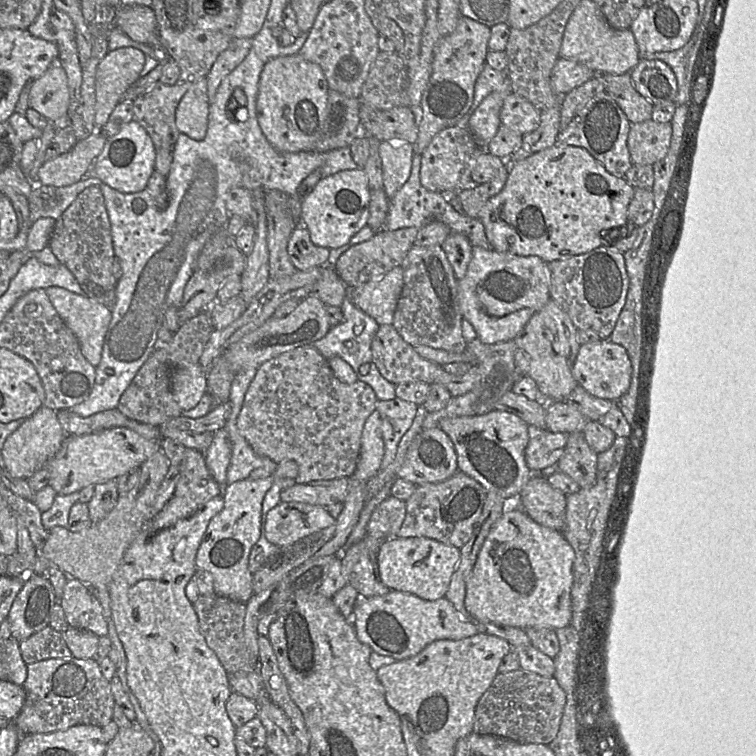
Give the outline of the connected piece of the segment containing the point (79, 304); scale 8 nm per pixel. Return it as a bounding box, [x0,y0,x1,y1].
[45,287,111,367]

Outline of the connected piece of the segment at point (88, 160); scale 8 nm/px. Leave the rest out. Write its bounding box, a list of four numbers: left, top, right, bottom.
[35,133,107,187]

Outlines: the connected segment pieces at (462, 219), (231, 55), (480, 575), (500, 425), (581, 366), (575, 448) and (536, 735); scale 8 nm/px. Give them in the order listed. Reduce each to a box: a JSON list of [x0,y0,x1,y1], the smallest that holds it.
[[382,149,489,248],[205,38,251,103],[464,502,573,630],[439,410,533,501],[572,339,632,401],[556,432,598,488],[473,669,565,745]]

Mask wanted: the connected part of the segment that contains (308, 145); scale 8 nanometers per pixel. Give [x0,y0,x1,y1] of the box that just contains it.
[256,54,328,152]

